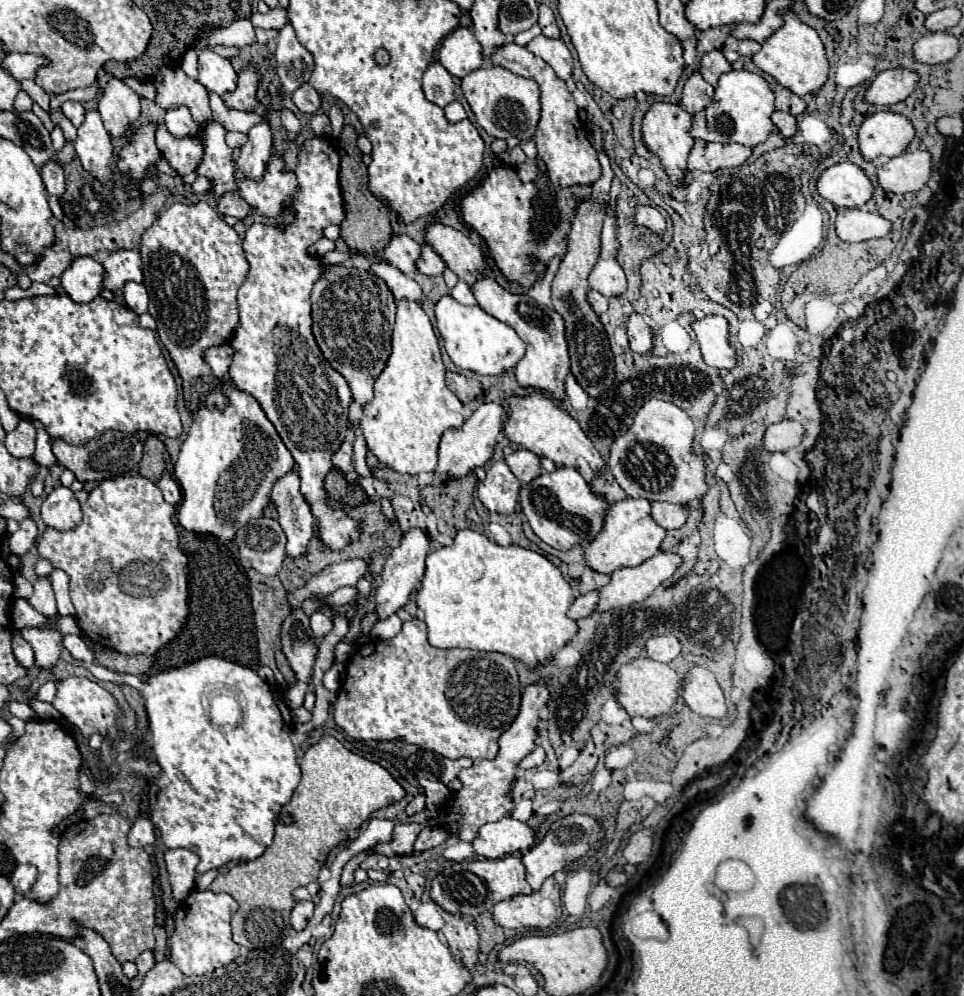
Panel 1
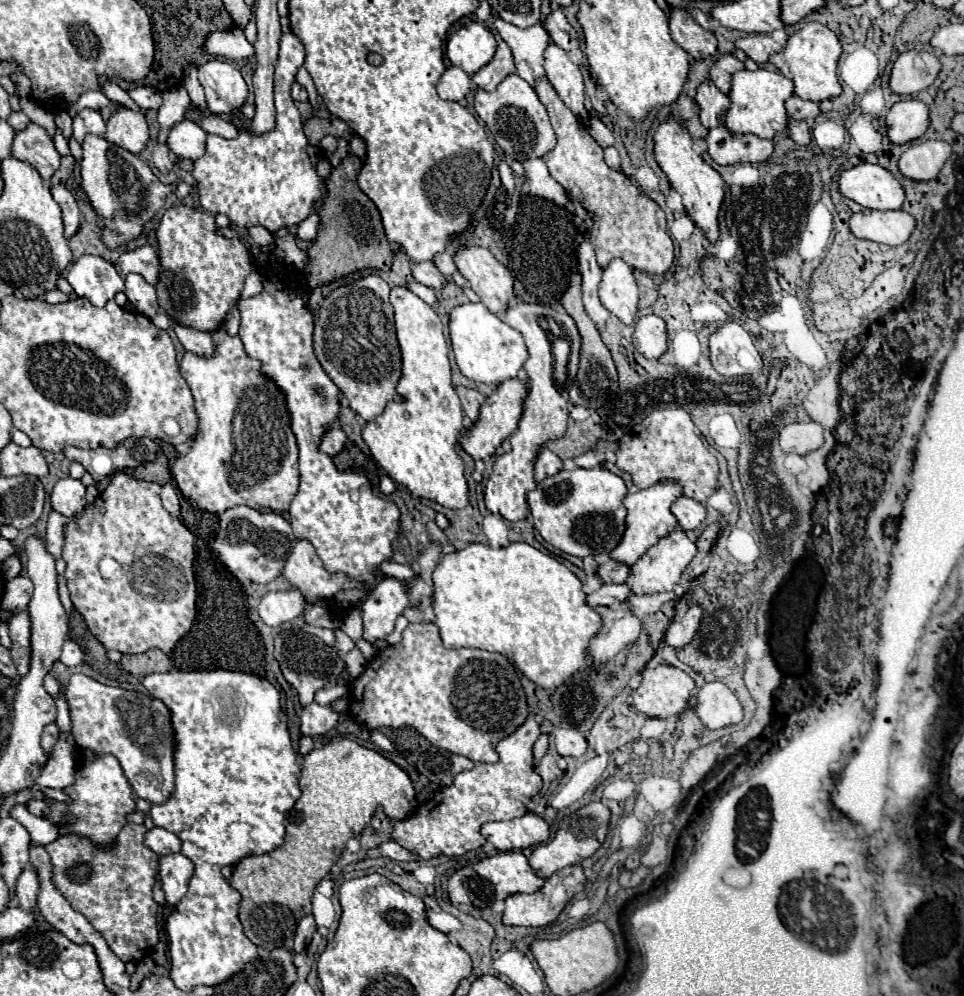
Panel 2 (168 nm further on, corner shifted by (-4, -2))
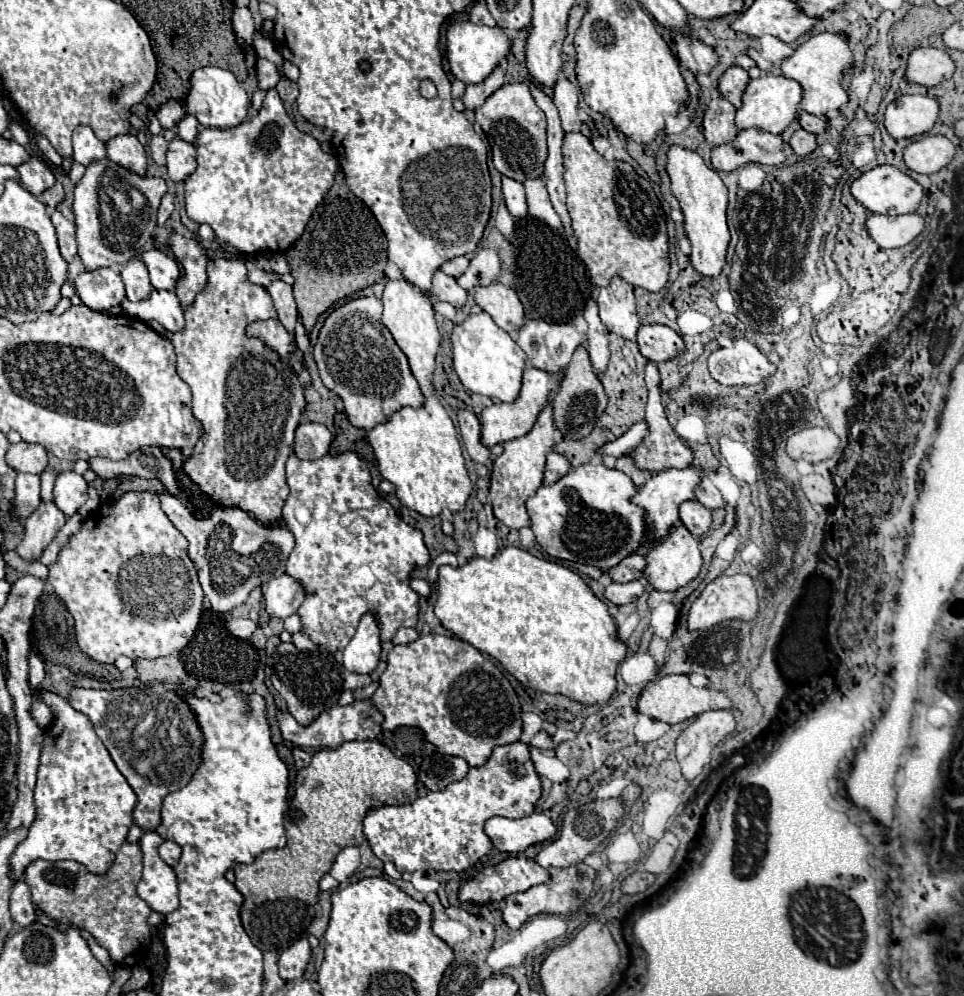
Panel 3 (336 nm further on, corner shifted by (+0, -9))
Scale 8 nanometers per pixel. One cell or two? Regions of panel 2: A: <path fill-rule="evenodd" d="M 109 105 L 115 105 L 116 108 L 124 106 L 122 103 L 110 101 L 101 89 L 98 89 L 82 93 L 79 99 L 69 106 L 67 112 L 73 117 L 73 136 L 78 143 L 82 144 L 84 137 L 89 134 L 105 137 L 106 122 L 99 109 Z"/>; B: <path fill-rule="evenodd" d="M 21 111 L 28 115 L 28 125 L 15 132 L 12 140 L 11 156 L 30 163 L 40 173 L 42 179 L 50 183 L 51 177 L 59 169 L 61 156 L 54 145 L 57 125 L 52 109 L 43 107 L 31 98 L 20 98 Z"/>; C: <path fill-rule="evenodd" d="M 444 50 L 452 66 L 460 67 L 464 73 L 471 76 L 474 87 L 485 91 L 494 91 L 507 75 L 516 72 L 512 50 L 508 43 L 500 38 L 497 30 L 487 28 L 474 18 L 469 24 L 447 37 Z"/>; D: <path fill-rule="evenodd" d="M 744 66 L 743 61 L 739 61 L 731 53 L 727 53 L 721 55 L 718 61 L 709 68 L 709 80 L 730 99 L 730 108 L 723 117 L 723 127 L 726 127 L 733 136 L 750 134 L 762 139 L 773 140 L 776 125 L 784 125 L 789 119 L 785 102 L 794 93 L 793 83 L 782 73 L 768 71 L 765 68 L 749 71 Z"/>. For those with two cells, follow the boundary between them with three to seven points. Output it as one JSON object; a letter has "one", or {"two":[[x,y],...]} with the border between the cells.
{"A":{"two":[[98,110],[85,107],[73,117]]},"B":{"two":[[30,122],[39,124],[53,138]]},"C":{"two":[[489,28],[496,42],[496,48],[491,59],[471,76]]},"D":{"two":[[744,69],[737,70],[731,76],[727,93]]}}

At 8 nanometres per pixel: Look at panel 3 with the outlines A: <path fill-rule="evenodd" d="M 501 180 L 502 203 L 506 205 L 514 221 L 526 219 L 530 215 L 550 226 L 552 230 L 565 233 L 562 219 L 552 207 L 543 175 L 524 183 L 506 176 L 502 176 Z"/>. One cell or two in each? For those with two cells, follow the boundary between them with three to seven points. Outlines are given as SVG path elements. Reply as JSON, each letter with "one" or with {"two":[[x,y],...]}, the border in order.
{"A":{"two":[[523,183],[526,199],[529,214]]}}

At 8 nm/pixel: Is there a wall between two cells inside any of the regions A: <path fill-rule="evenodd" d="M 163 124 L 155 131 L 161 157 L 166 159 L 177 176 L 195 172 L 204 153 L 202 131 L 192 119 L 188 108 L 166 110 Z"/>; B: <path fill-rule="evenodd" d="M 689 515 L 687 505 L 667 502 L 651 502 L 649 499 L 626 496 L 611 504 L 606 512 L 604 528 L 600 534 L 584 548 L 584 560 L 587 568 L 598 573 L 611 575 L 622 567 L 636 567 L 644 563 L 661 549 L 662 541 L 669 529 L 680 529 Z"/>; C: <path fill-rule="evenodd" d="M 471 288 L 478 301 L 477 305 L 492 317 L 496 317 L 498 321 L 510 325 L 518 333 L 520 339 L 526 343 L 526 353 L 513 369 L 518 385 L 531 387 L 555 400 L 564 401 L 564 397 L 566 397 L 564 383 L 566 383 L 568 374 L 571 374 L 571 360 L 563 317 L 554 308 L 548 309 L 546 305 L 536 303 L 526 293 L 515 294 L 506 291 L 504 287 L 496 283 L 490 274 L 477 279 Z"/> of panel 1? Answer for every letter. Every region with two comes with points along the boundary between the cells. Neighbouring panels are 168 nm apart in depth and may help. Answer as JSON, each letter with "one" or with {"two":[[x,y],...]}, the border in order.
{"A":{"two":[[164,124],[164,127],[177,138],[194,136],[196,134],[200,136]]},"B":{"two":[[651,502],[650,514],[653,520],[666,530]]},"C":"one"}

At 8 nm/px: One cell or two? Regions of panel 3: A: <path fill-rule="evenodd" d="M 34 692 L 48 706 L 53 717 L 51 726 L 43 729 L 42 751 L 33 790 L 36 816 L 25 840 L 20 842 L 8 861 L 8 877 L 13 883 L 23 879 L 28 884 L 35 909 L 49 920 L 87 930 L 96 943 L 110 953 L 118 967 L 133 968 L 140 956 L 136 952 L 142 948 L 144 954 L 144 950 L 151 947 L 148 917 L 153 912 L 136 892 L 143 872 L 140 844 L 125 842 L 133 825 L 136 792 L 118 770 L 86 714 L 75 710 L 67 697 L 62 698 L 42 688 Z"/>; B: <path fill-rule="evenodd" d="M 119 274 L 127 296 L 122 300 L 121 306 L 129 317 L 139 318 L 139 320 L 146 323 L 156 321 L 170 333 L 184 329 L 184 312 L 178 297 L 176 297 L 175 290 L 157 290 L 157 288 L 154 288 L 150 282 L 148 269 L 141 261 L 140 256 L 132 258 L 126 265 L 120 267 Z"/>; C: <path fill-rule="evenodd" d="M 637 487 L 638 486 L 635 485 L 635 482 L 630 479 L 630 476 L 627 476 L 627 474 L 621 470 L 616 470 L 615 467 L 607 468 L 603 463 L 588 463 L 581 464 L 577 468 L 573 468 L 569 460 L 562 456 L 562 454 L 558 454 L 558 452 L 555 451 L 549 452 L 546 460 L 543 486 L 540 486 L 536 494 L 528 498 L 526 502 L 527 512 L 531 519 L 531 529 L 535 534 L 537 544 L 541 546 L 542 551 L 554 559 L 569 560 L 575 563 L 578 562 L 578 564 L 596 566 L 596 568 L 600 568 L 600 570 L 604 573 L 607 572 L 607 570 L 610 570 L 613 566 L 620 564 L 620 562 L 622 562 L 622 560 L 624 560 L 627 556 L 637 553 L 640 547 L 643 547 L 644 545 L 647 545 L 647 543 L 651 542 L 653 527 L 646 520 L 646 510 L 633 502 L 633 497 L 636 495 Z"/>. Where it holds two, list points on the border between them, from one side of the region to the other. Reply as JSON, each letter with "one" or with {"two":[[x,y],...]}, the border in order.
{"A":{"two":[[124,841],[104,873],[92,873],[78,861],[38,858],[23,870],[23,878]]},"B":{"two":[[152,286],[145,297],[136,301],[126,299]]},"C":{"two":[[572,468],[556,481],[543,485]]}}

